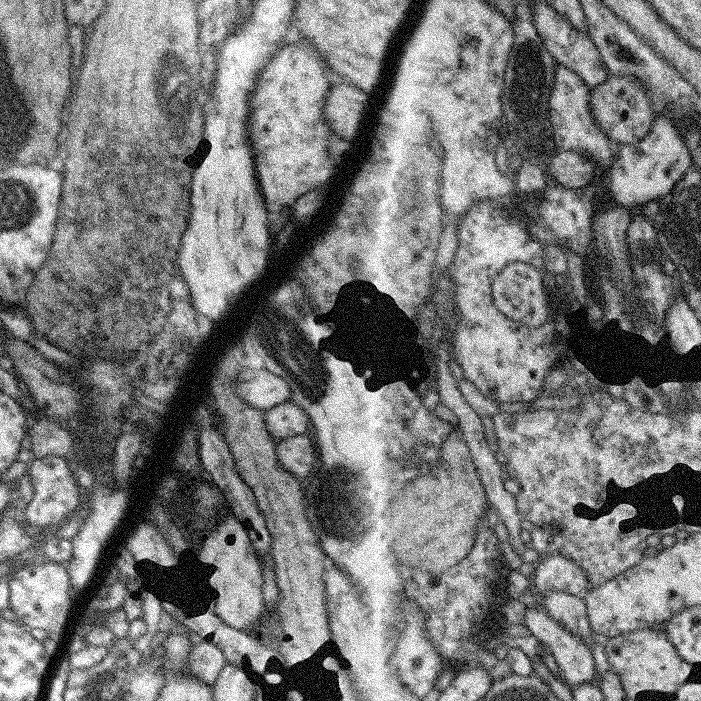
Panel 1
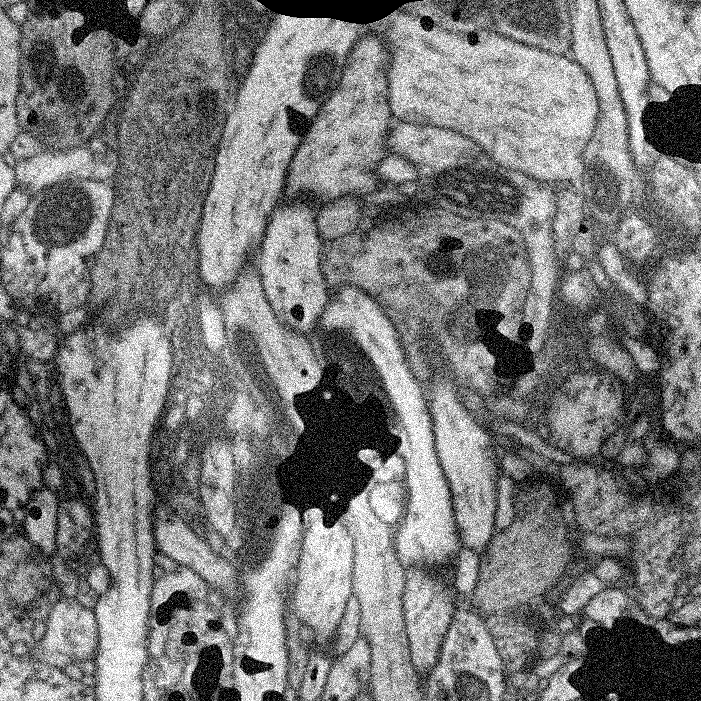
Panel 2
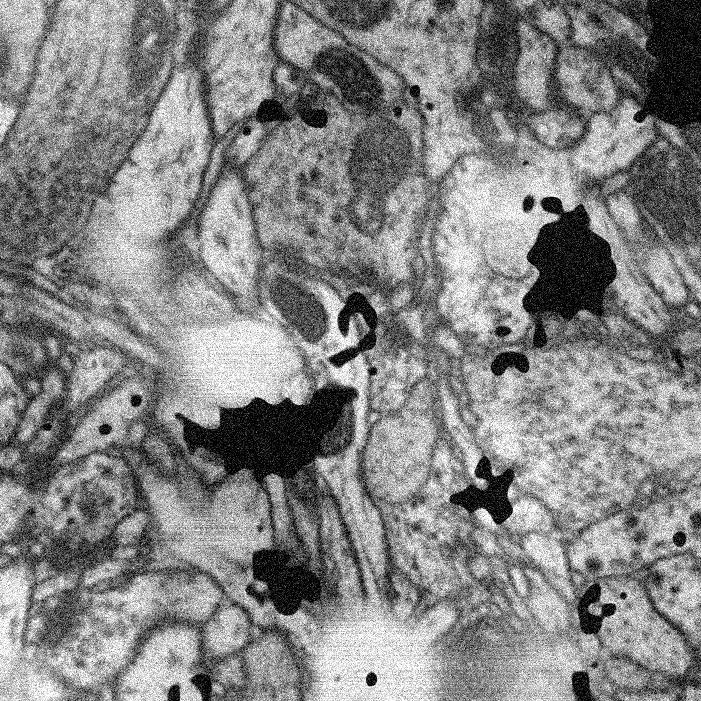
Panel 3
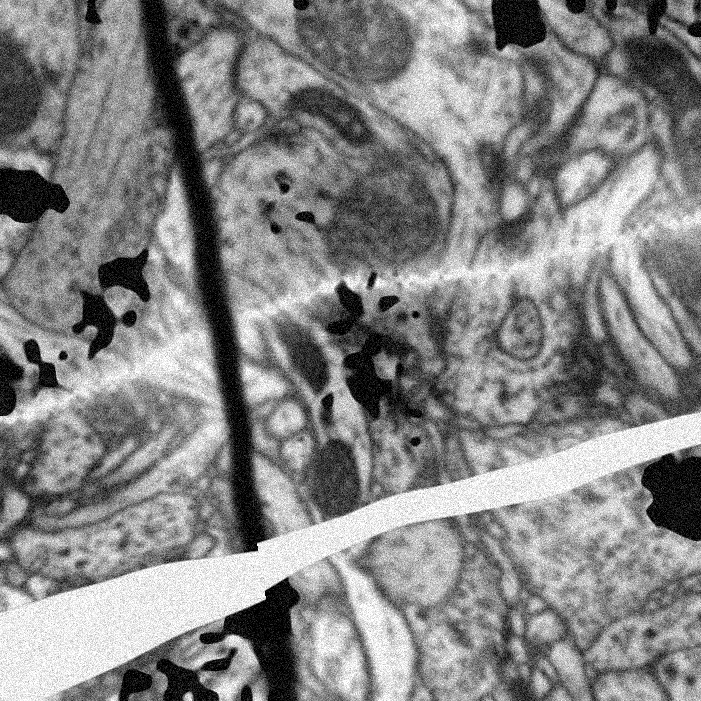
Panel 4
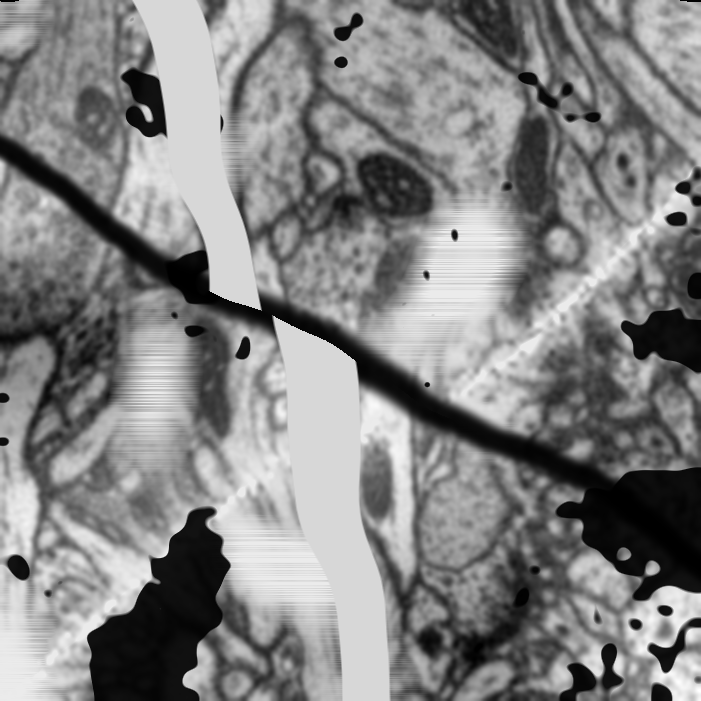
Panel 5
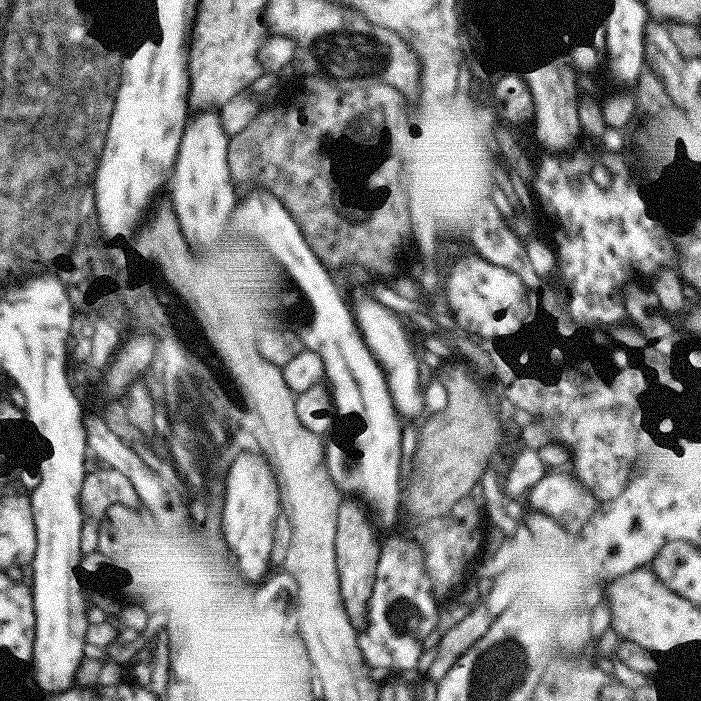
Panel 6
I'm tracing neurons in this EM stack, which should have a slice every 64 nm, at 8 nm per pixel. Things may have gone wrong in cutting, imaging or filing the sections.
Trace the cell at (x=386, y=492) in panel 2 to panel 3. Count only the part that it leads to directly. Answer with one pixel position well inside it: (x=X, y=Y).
(x=295, y=392)

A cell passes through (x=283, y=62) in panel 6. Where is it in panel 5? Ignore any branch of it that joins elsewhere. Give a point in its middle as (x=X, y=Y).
(x=323, y=175)

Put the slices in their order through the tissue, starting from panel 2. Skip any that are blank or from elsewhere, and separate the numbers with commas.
2, 6, 5, 1, 3, 4

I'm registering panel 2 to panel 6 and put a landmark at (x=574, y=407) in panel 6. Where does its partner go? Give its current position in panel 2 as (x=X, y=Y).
(x=640, y=529)

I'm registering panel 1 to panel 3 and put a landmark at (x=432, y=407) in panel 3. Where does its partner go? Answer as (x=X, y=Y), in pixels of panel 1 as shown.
(x=471, y=472)

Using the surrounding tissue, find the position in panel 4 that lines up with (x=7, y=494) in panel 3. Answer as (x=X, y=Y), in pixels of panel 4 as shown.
(x=56, y=535)

